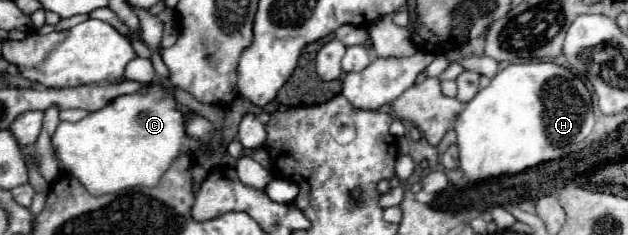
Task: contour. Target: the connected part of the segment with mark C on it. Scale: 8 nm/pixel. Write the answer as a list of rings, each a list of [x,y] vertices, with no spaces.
[[[151,85],[147,95],[121,95],[77,123],[61,121],[51,137],[55,157],[91,195],[117,193],[139,185],[155,187],[177,155],[189,151],[199,155],[205,151],[205,147],[199,147],[197,141],[185,135],[185,119],[175,107],[177,101],[159,85]]]

